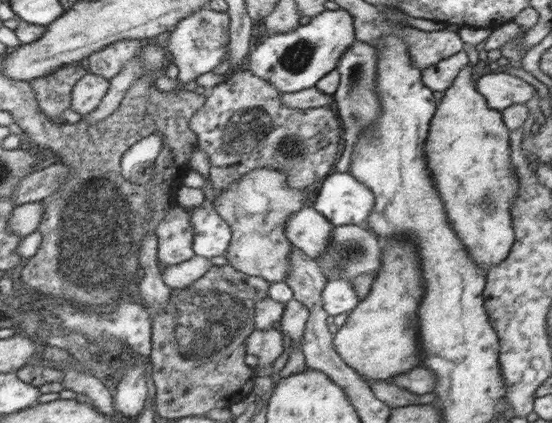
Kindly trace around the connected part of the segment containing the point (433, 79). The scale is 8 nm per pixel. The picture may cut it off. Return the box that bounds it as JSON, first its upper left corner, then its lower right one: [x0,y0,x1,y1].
[422,51,469,94]

